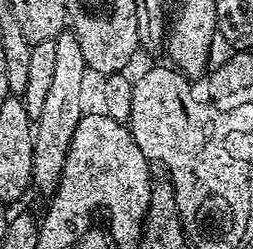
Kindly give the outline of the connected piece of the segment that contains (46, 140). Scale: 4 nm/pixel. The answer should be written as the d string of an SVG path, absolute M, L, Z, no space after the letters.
M70 29L63 30L54 40L53 81L49 85L49 94L45 96L41 117L33 121L35 144L31 182L36 192L39 190L47 191L46 193L54 192L59 183L61 173L65 169L65 157L73 141L73 133L77 133L77 125L84 115L80 106L80 84L88 69L85 56L81 53L81 45L77 45L77 37Z

